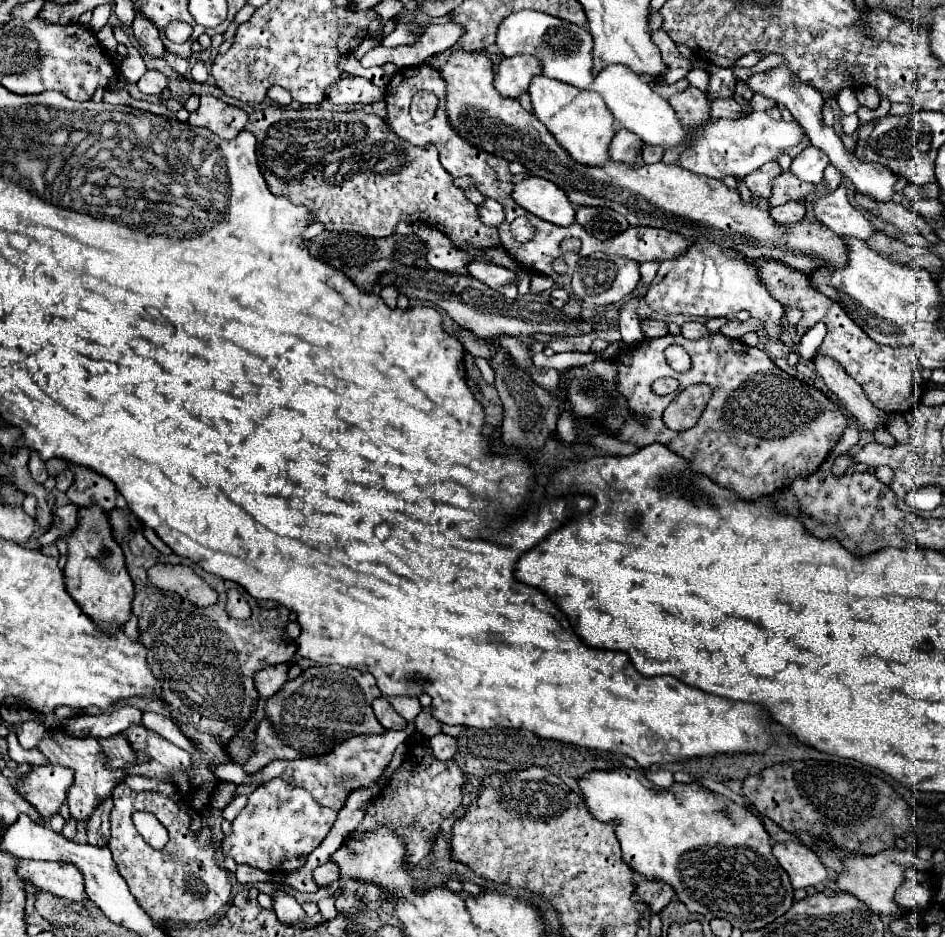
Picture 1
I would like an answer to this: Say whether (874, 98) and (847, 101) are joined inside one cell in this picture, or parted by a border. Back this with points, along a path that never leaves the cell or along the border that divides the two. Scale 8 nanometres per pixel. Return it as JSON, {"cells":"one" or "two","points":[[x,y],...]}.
{"cells":"two","points":[[855,90],[858,101],[862,106],[862,109]]}

